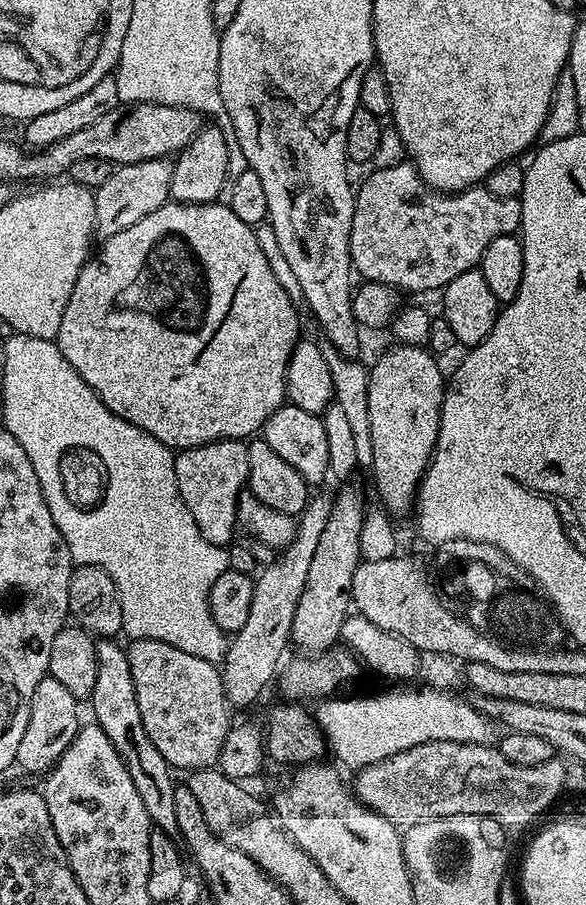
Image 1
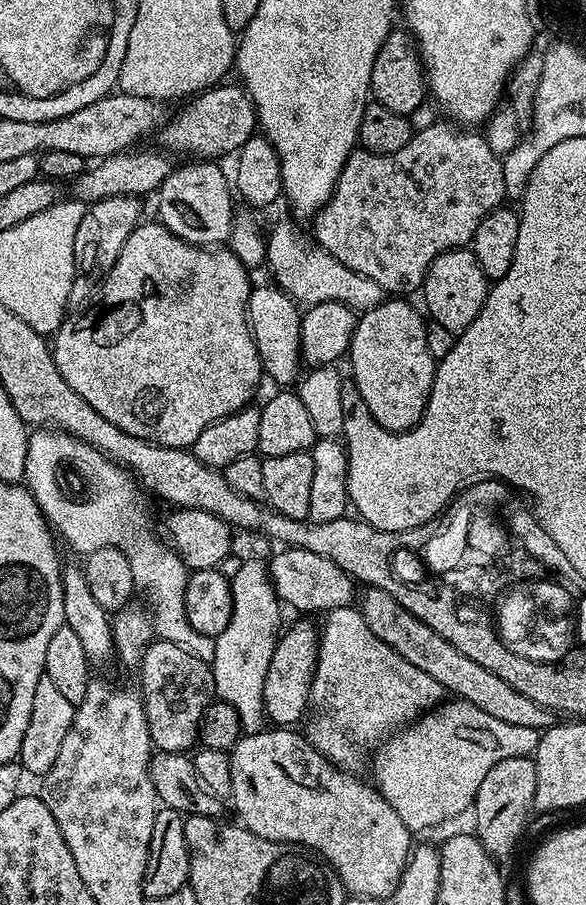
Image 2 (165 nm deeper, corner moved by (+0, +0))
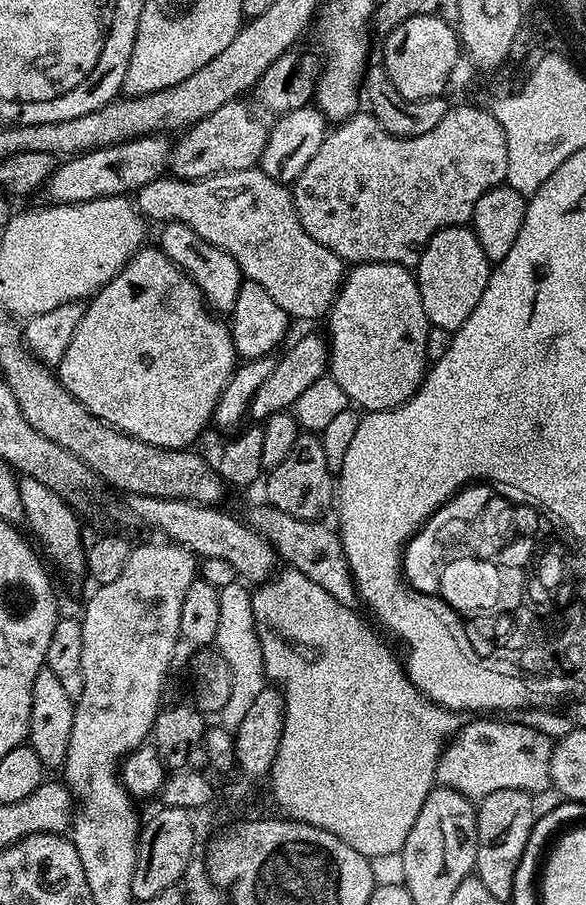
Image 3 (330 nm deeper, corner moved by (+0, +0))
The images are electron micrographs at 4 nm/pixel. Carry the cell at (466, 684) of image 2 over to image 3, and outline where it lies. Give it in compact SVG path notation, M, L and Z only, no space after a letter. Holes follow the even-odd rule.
M267 502L254 505L246 515L246 523L259 536L266 538L266 542L270 542L270 546L276 549L277 557L287 567L306 574L306 578L317 584L321 592L330 594L333 602L345 609L357 607L356 583L346 562L339 531L335 527L327 528L320 520L303 520L282 514L282 510Z

